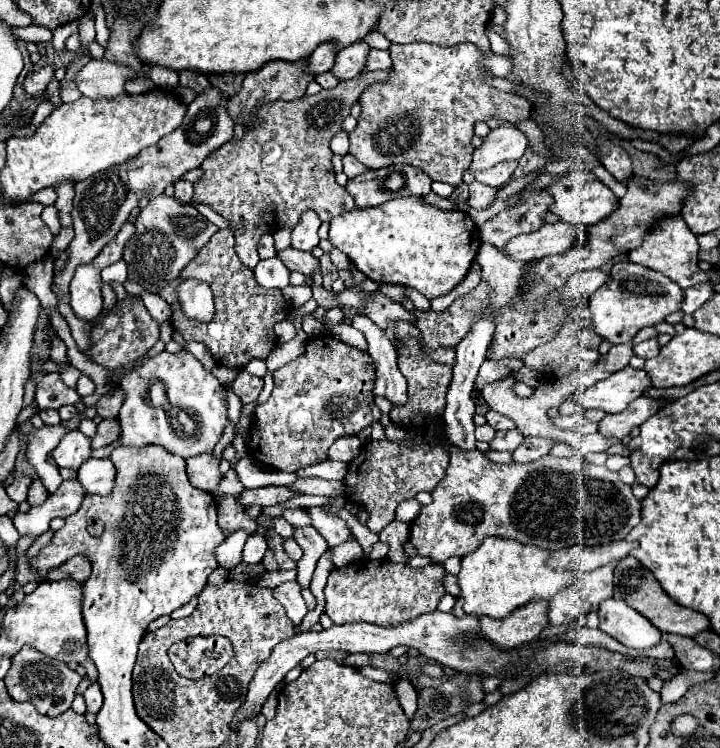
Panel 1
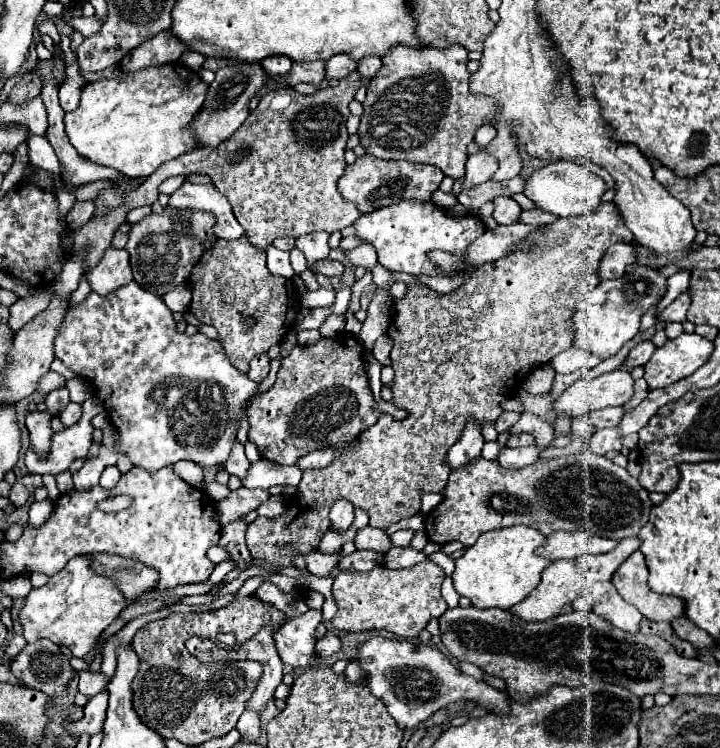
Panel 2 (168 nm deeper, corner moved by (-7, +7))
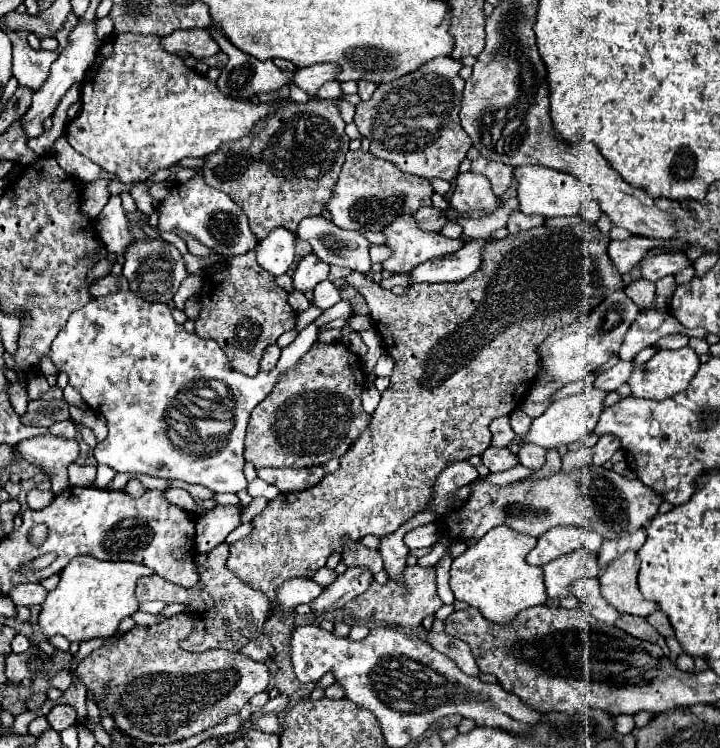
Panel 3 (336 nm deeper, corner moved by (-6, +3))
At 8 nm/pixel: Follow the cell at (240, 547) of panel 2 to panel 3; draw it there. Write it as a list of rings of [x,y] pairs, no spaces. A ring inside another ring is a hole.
[[[219,544],[207,554],[205,564],[197,566],[199,582],[193,588],[183,588],[177,584],[171,584],[163,580],[161,576],[145,576],[137,582],[137,600],[163,600],[165,604],[177,602],[185,608],[191,608],[191,618],[195,620],[193,632],[181,640],[181,648],[187,652],[205,652],[211,648],[235,648],[235,642],[229,638],[229,634],[223,632],[223,626],[229,622],[233,628],[239,628],[241,636],[247,638],[247,644],[237,648],[239,652],[247,654],[255,662],[265,662],[273,656],[273,646],[269,644],[263,624],[271,616],[271,604],[269,598],[265,598],[261,592],[249,588],[245,582],[241,582],[233,572],[227,570],[225,562],[229,558],[229,544]]]

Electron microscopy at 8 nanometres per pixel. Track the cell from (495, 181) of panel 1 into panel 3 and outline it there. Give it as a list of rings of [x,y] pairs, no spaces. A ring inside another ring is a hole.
[[[477,158],[471,162],[471,172],[477,172],[477,174],[483,174],[487,176],[487,180],[491,182],[491,190],[501,196],[511,180],[513,180],[513,168],[511,166],[505,166],[501,162],[491,162],[491,160],[485,160],[485,158]]]

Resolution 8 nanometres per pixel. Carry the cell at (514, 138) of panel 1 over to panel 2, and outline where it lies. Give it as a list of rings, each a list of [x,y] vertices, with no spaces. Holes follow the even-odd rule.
[[[480,148],[476,154],[468,156],[464,188],[472,188],[476,184],[482,184],[482,182],[490,180],[492,174],[496,172],[496,168],[498,168],[498,162],[494,160],[494,156],[490,156],[486,152],[486,148]]]

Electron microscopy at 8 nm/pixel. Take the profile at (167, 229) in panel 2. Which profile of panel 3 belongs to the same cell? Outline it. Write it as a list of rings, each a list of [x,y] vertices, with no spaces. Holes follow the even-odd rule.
[[[149,240],[149,242],[133,242],[125,252],[123,274],[131,286],[131,292],[141,296],[145,302],[171,302],[181,280],[187,276],[185,262],[179,250],[165,240]]]

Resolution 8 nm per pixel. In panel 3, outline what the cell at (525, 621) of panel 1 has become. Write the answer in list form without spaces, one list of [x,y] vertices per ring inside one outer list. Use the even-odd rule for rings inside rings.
[[[579,548],[577,552],[571,552],[569,556],[559,556],[553,562],[547,562],[543,566],[543,580],[547,586],[547,596],[551,600],[569,596],[569,588],[573,580],[579,578],[595,578],[601,572],[597,552],[585,552],[585,548]]]

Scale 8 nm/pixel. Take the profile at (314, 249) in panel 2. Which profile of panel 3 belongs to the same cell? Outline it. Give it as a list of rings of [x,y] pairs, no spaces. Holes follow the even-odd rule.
[[[309,254],[299,262],[299,266],[293,274],[293,288],[299,290],[299,292],[313,290],[327,276],[329,276],[329,266],[321,260],[317,260],[317,256]]]

